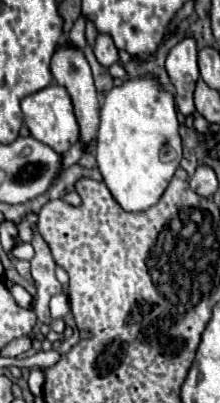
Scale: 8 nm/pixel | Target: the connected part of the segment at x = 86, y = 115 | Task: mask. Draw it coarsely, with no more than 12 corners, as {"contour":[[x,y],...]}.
{"contour":[[79,49],[53,55],[55,81],[71,95],[83,149],[95,141],[99,95]]}

